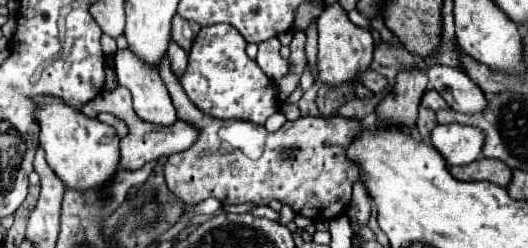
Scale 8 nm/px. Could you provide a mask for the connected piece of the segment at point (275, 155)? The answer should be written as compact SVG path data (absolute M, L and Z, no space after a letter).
M165 58L159 68L159 76L163 78L173 106L177 108L179 120L187 120L193 126L201 128L197 142L179 154L167 158L165 164L165 182L169 190L181 198L185 204L197 204L205 198L217 198L223 206L229 204L255 204L255 206L269 206L269 202L279 200L281 204L291 206L291 210L299 216L311 218L313 222L329 222L349 208L351 202L351 186L353 178L359 176L359 164L347 158L347 148L353 144L357 134L365 132L367 128L355 118L343 116L301 116L295 122L285 122L277 132L267 132L263 126L249 124L245 120L217 120L197 110L197 106L187 98L179 80L173 76L169 68L169 60Z

